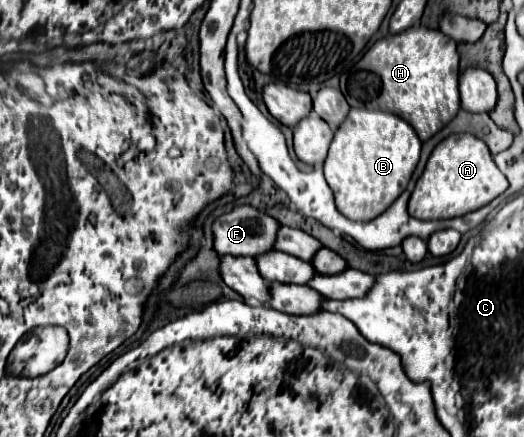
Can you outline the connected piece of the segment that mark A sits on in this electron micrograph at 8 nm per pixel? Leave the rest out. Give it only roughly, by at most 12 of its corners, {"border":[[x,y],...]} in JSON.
{"border":[[452,134],[430,154],[408,212],[458,218],[508,180],[488,146]]}

